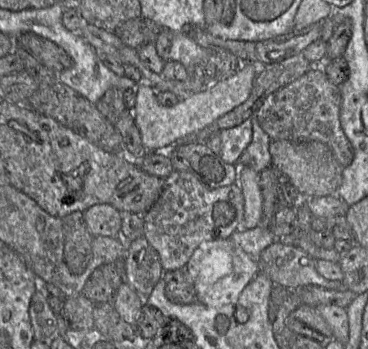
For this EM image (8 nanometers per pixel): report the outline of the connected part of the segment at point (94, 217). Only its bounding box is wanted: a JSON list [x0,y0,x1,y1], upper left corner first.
[83,204,123,237]

